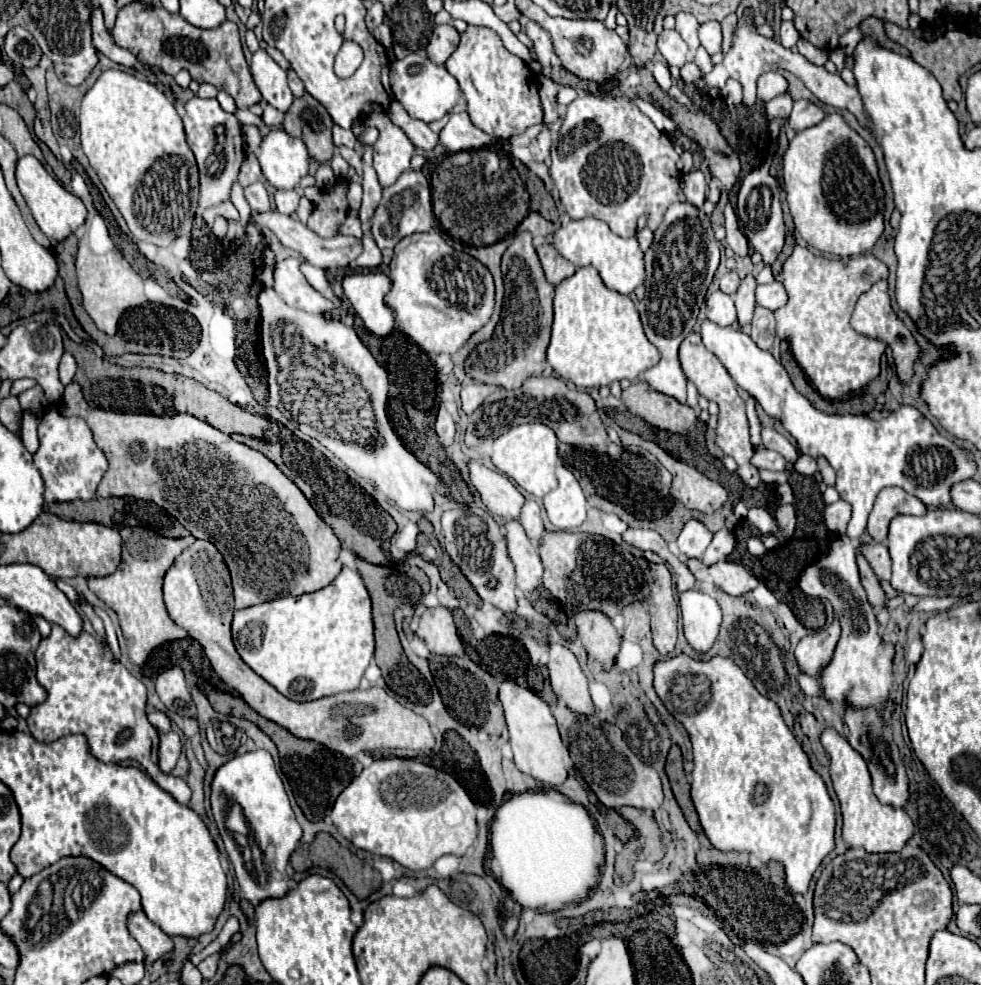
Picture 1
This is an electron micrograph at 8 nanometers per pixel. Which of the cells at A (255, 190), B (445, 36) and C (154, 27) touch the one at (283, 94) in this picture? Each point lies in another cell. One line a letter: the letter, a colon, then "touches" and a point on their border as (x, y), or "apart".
A: apart
B: apart
C: touches (255, 83)

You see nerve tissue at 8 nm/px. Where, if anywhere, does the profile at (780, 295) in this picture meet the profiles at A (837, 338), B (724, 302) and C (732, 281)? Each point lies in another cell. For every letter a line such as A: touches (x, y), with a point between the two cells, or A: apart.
A: touches (786, 293)
B: apart
C: apart

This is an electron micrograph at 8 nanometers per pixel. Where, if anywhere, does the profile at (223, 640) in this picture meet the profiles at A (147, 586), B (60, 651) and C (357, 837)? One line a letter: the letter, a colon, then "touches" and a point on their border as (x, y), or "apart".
A: touches (162, 590)
B: apart
C: touches (408, 758)

